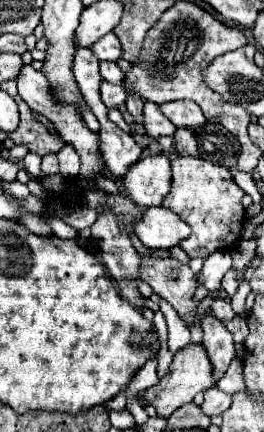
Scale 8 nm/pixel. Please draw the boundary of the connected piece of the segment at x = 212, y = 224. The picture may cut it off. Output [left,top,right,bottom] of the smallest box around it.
[163,155,245,259]

